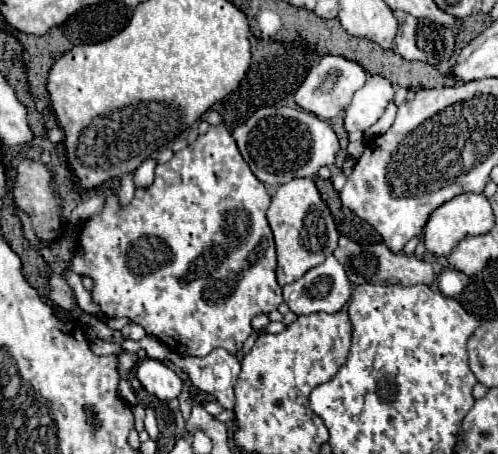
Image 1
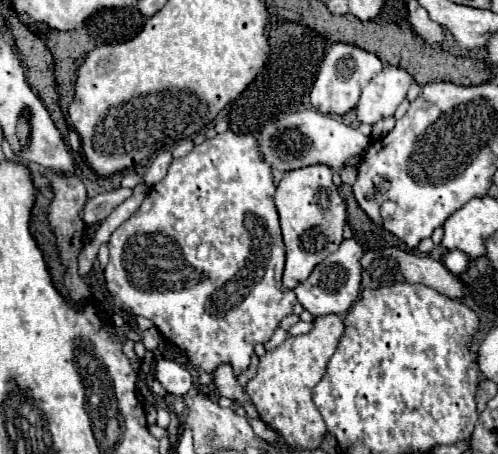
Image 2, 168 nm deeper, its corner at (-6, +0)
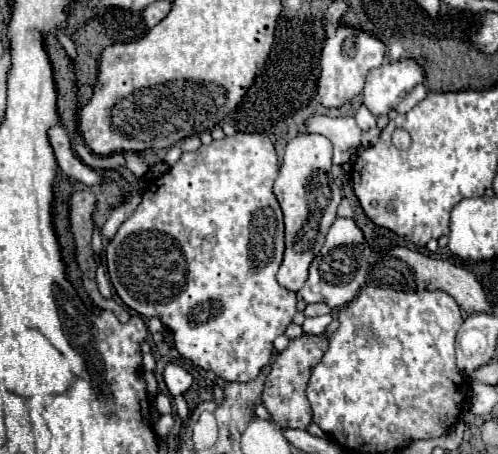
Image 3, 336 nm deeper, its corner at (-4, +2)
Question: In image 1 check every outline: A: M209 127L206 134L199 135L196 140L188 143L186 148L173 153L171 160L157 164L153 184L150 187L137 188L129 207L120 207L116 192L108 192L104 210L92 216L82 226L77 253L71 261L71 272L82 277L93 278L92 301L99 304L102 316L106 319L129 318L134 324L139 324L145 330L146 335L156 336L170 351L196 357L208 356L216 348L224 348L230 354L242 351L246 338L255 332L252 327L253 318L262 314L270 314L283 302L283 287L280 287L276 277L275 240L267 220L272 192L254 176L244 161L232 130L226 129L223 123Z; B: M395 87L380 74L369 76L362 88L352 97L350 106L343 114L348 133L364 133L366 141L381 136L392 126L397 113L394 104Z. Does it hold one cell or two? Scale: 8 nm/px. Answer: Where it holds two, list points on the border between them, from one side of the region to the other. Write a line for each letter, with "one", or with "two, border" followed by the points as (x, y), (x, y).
A: one
B: two, border (393, 101), (385, 107), (380, 117), (364, 133)

